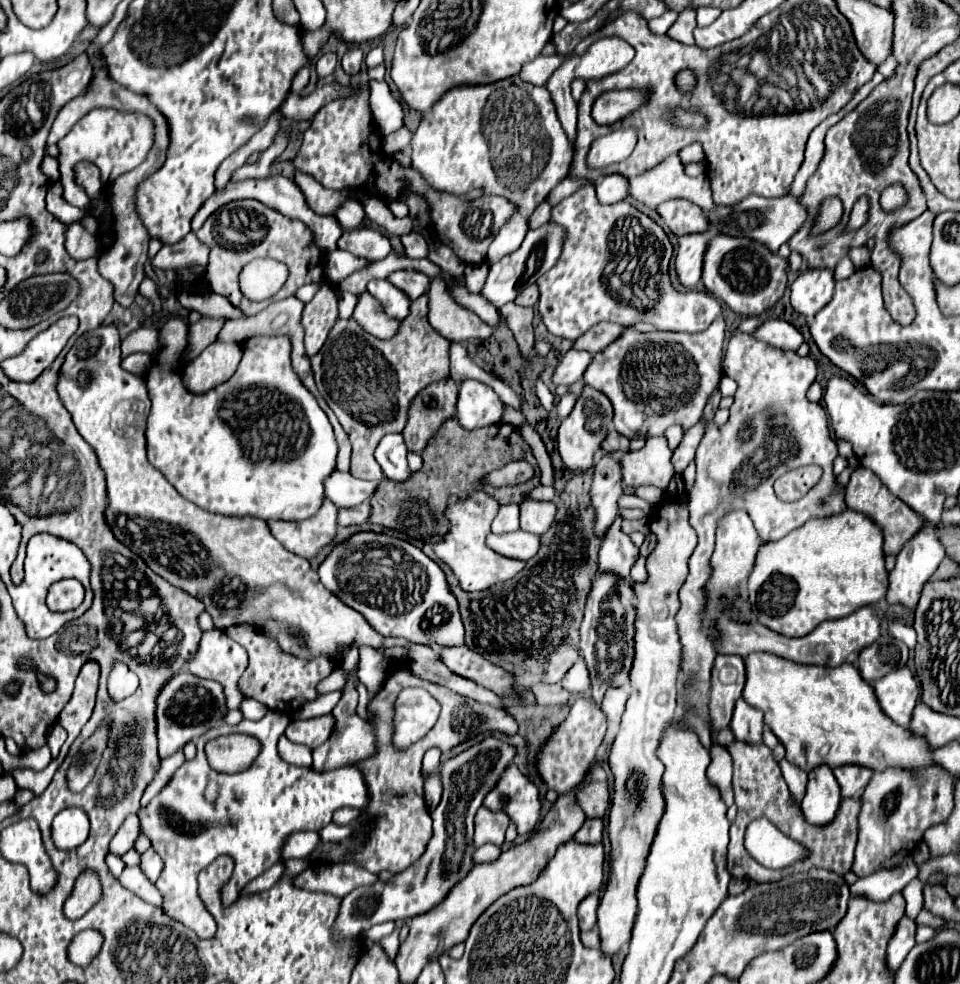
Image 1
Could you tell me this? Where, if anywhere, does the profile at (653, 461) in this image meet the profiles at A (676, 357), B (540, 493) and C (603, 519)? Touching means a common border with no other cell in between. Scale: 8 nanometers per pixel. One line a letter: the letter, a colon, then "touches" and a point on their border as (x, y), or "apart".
A: touches (654, 435)
B: apart
C: touches (620, 472)

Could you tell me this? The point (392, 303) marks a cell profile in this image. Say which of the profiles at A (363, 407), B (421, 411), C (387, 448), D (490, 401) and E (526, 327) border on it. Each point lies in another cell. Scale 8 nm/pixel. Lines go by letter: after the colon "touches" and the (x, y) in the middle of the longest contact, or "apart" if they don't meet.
A: touches (408, 312)
B: apart
C: apart
D: apart
E: apart

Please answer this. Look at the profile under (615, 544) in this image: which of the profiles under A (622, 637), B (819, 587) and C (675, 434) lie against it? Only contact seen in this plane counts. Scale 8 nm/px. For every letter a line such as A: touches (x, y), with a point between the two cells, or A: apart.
A: touches (614, 574)
B: apart
C: apart

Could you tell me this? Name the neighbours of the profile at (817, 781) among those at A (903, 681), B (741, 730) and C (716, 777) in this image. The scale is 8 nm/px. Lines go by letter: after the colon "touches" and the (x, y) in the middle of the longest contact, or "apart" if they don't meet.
A: apart
B: apart
C: apart

